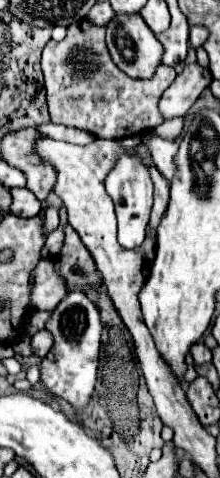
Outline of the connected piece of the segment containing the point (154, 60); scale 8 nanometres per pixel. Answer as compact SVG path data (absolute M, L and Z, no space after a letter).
M115 16L107 24L107 46L113 62L131 78L153 78L157 66L161 64L163 46L141 16Z

